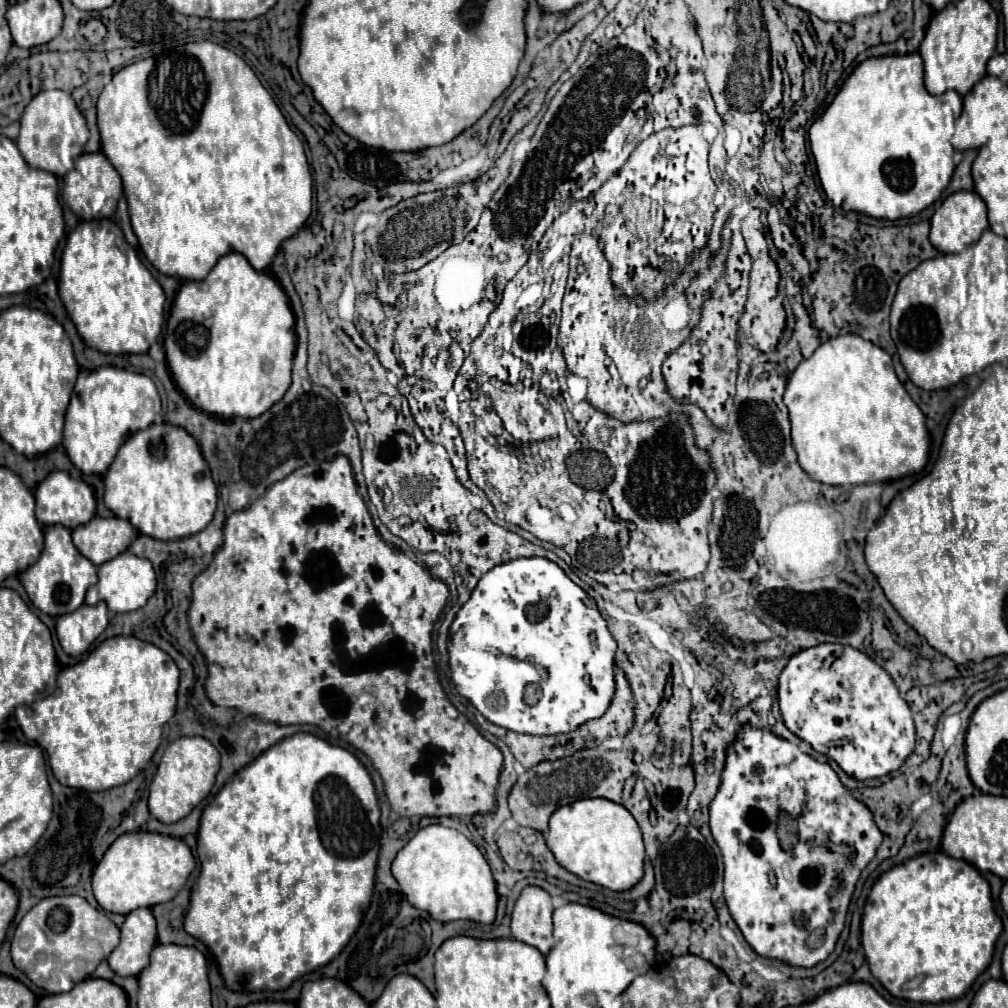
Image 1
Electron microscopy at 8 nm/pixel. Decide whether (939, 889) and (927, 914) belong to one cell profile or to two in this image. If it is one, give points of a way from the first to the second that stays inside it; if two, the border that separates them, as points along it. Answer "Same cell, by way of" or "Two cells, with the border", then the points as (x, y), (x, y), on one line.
Same cell, by way of (934, 910)

